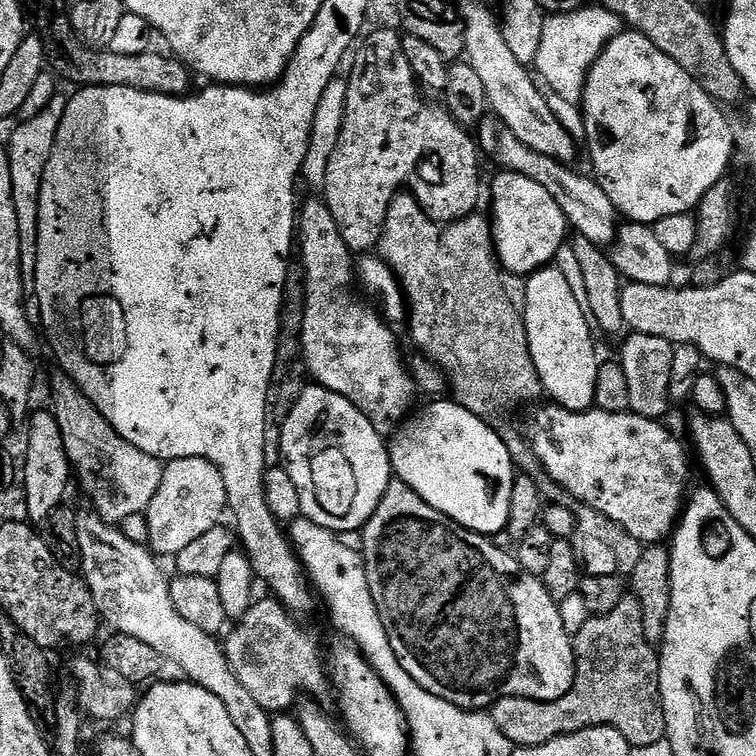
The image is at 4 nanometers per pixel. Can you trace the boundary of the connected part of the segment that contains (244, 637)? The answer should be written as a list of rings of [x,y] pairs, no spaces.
[[[267,599],[253,603],[222,647],[229,666],[258,706],[269,714],[280,714],[291,709],[312,684],[320,684],[320,670],[326,666],[326,660],[320,657],[315,638],[296,624],[297,617],[279,600]]]

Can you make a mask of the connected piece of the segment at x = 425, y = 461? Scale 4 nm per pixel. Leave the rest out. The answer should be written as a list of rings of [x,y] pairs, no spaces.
[[[433,399],[433,404],[426,405],[424,409],[421,407],[415,414],[409,415],[391,433],[392,442],[387,445],[391,471],[404,483],[405,488],[416,492],[421,500],[425,500],[431,508],[449,520],[481,536],[496,538],[499,532],[501,534],[507,529],[511,518],[511,496],[518,477],[517,465],[508,453],[505,437],[499,436],[491,428],[491,423],[475,416],[471,410],[464,408],[463,403],[456,401],[455,404],[446,399]]]

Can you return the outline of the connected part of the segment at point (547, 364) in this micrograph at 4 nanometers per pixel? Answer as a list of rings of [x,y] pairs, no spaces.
[[[556,267],[539,268],[526,280],[528,285],[524,288],[522,313],[529,353],[543,391],[548,396],[552,395],[551,399],[568,411],[587,412],[596,403],[602,360],[596,357],[596,344],[592,341],[593,325],[581,301],[580,304],[576,301],[576,292],[567,274]]]

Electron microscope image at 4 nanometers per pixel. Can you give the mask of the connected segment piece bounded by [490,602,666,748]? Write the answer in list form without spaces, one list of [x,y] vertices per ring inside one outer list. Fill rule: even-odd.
[[[620,603],[616,609],[604,615],[593,615],[574,636],[576,653],[576,681],[564,697],[548,703],[533,703],[526,699],[506,697],[491,705],[492,721],[513,745],[533,748],[571,732],[587,728],[616,728],[628,739],[628,743],[646,745],[665,739],[664,704],[660,701],[660,659],[653,645],[649,644],[641,621],[634,615],[631,603]]]

